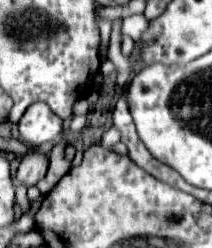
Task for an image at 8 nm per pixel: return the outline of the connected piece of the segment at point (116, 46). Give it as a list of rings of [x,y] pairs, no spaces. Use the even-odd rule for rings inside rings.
[[[114,20],[110,48],[108,48],[108,60],[118,70],[118,82],[128,82],[130,74],[132,74],[132,64],[130,64],[130,58],[120,52],[120,20]]]

